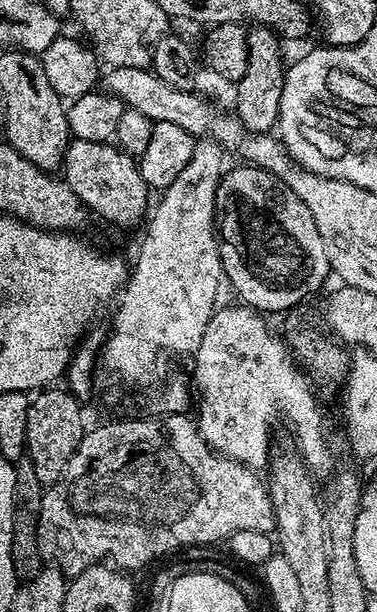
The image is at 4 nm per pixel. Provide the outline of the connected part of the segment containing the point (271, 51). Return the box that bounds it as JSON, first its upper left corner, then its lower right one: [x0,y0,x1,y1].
[233,25,284,134]

